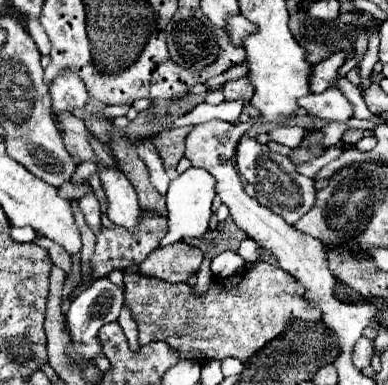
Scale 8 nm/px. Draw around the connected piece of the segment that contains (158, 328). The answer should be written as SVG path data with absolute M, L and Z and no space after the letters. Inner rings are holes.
M255 262L231 278L213 278L207 292L195 296L187 284L169 284L141 274L125 274L125 304L139 324L139 344L161 340L181 354L181 360L247 360L292 320L321 320L321 312L303 296L305 288L279 266ZM279 288L289 288L281 290ZM283 314L283 316L279 316Z

